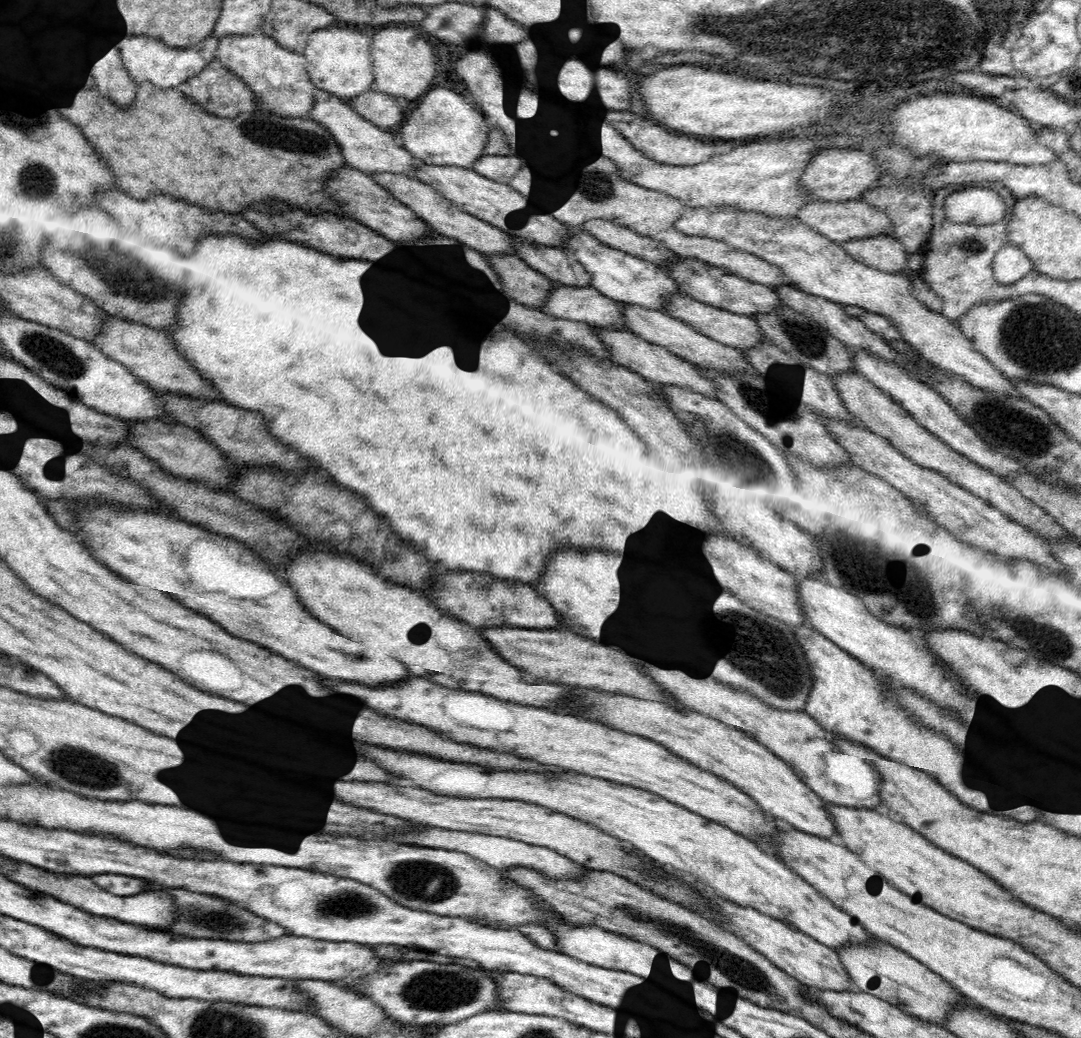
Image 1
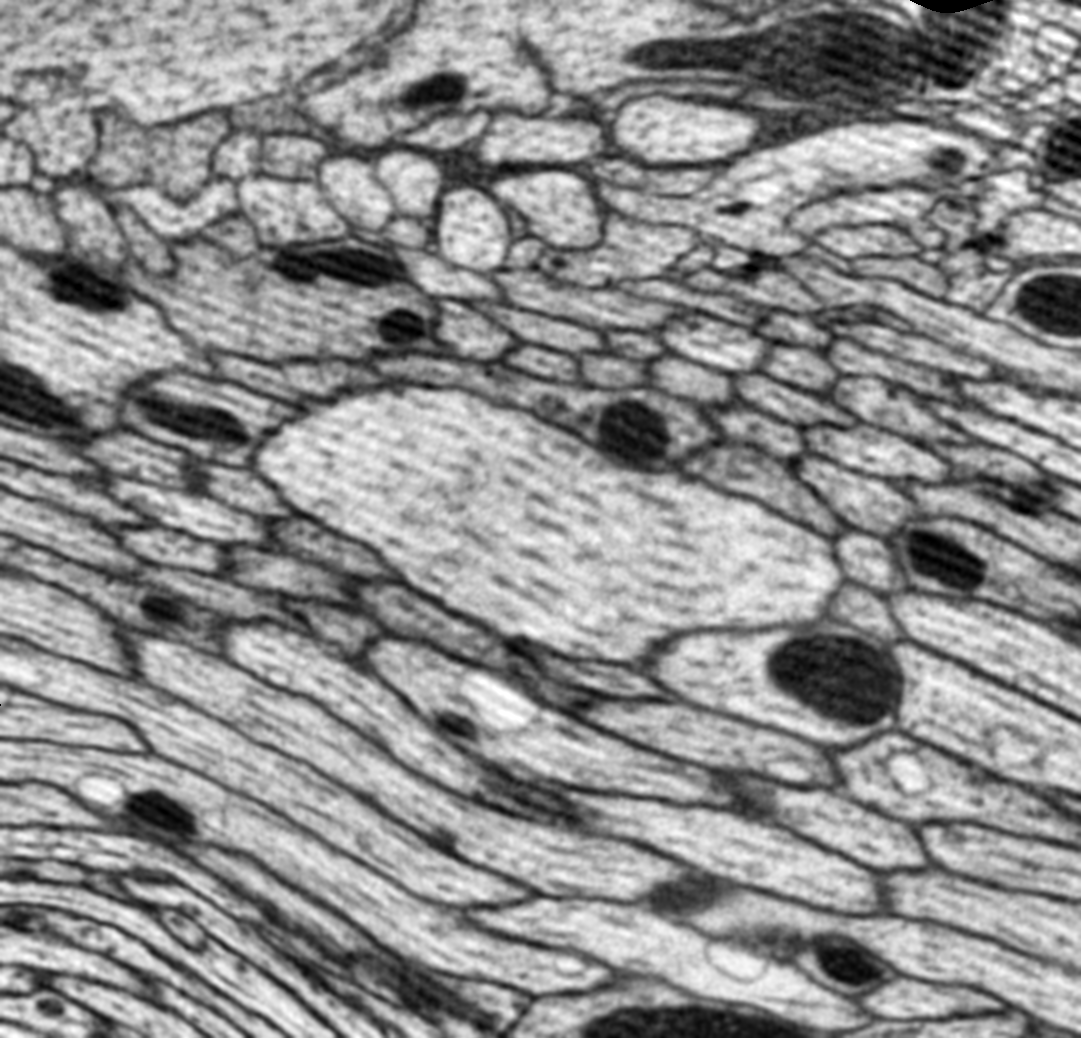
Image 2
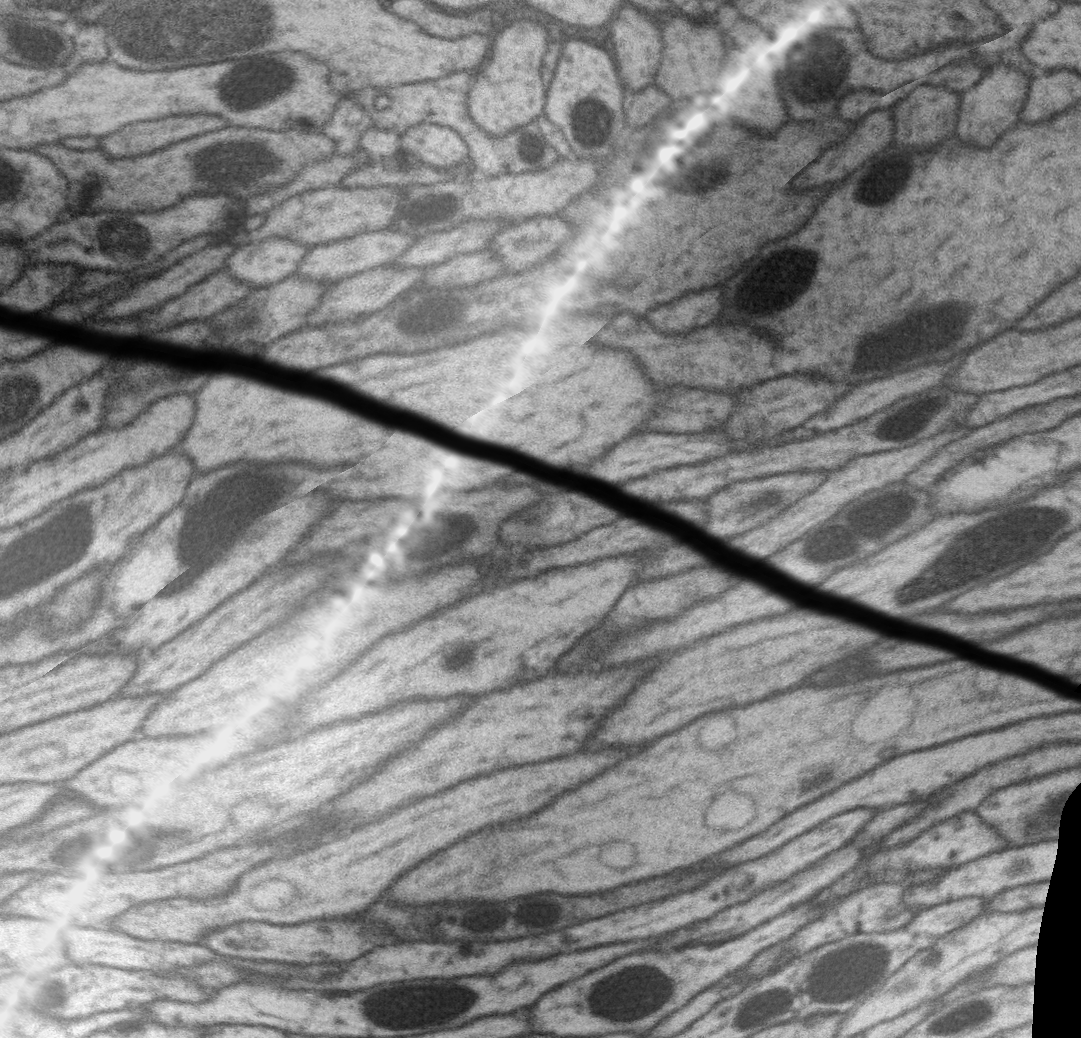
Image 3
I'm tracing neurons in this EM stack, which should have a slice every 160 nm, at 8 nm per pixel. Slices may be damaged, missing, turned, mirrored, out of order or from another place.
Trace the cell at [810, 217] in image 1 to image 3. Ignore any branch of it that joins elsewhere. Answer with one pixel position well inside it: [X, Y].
[139, 139]

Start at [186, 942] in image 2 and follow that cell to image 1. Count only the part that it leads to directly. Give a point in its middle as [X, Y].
[120, 886]

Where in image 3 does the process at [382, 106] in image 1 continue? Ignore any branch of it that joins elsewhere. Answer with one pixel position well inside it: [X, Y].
[645, 104]

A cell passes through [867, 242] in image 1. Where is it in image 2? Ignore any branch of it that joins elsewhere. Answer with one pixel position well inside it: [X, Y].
[928, 280]

